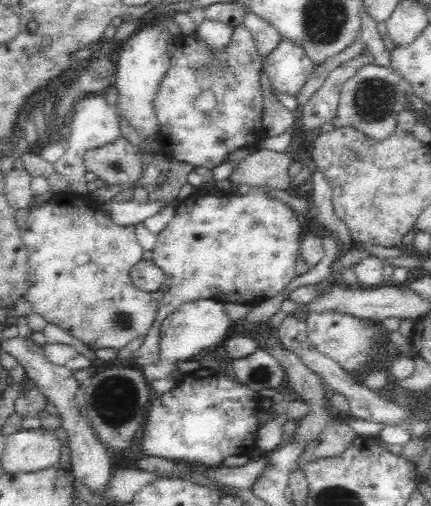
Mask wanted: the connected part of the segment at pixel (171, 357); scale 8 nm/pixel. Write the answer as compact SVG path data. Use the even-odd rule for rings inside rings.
M212 298L189 301L179 305L174 313L165 317L160 323L158 361L152 365L142 365L143 376L147 381L150 381L176 373L180 361L192 359L194 355L198 355L206 347L224 343L232 322L232 319L225 312L224 303Z

